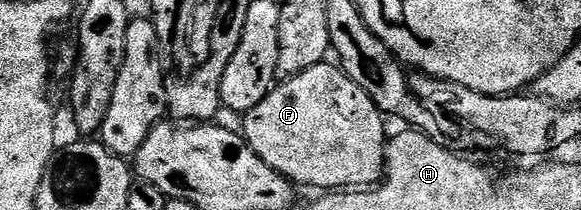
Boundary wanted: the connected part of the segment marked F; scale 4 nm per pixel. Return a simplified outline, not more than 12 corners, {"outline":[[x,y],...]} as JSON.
{"outline":[[339,66],[276,83],[241,135],[292,185],[385,175],[384,114]]}

